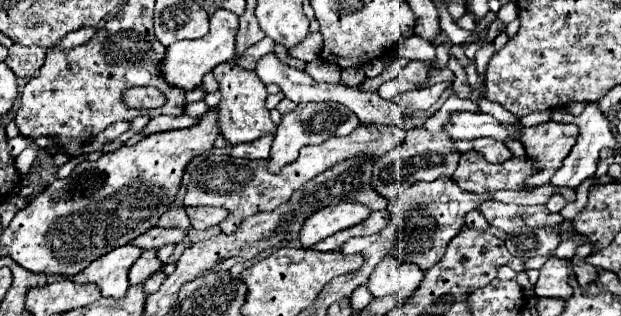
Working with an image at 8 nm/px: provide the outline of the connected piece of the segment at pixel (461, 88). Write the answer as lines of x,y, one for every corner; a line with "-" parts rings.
448,52
448,56
450,56
450,60
448,60
448,68
456,74
452,88
454,88
454,92
456,92
456,95
459,98
469,99
472,88
468,86
468,76
466,76
466,70
460,66
460,62
456,60
456,56
454,56
452,52

